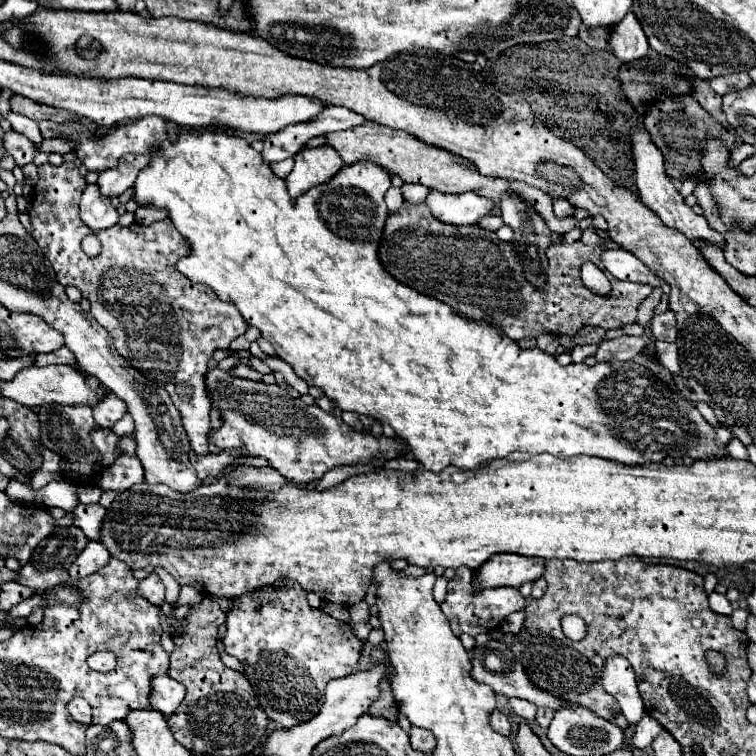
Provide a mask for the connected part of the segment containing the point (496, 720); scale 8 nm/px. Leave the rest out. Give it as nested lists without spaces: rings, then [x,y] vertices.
[[[495,710],[493,714],[491,714],[491,726],[493,726],[493,730],[495,732],[499,732],[499,734],[503,734],[503,736],[511,736],[511,732],[513,732],[513,724],[507,720],[507,716],[503,716],[499,710]]]

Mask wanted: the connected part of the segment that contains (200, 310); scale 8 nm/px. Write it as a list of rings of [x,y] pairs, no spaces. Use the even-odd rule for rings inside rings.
[[[63,162],[61,166],[51,166],[51,164],[43,164],[43,166],[39,166],[37,168],[39,170],[39,180],[37,180],[37,184],[33,186],[33,194],[31,194],[31,210],[29,210],[29,216],[31,216],[31,226],[33,226],[33,232],[31,232],[31,236],[37,240],[37,244],[39,244],[39,248],[43,250],[43,254],[47,256],[47,260],[51,262],[51,266],[53,266],[53,270],[55,270],[55,276],[57,276],[57,280],[59,280],[59,284],[61,286],[75,286],[75,288],[79,288],[79,292],[83,294],[83,298],[87,298],[89,302],[91,302],[91,314],[93,314],[93,318],[111,334],[111,338],[113,338],[113,346],[115,346],[115,350],[117,350],[117,354],[119,356],[123,356],[127,362],[131,362],[131,366],[135,366],[135,368],[139,368],[141,370],[141,374],[145,376],[145,378],[149,378],[149,380],[161,380],[161,386],[169,392],[169,396],[171,396],[171,400],[173,400],[173,404],[175,404],[175,408],[181,412],[181,416],[183,416],[183,428],[185,428],[185,432],[187,432],[187,436],[189,436],[189,442],[191,442],[191,448],[197,452],[197,454],[207,454],[209,452],[209,440],[207,440],[207,436],[209,436],[209,432],[211,432],[211,426],[209,426],[209,410],[211,410],[211,398],[209,398],[209,394],[207,394],[207,386],[205,386],[205,374],[207,374],[207,362],[213,358],[213,352],[215,350],[221,350],[221,348],[229,348],[229,344],[237,338],[237,336],[243,336],[245,334],[245,330],[249,328],[247,326],[247,322],[243,320],[243,316],[239,314],[239,310],[235,308],[235,306],[231,306],[231,304],[227,304],[227,302],[221,302],[219,298],[215,298],[215,292],[211,290],[211,288],[207,288],[207,286],[203,286],[203,284],[195,284],[195,282],[191,282],[189,278],[185,278],[183,274],[179,274],[179,270],[175,270],[175,264],[177,264],[177,260],[179,258],[183,258],[183,256],[189,256],[189,242],[175,230],[175,226],[173,226],[173,222],[167,218],[167,220],[161,220],[161,222],[153,222],[153,224],[149,224],[149,226],[139,226],[137,222],[135,224],[131,224],[131,226],[121,226],[121,224],[115,224],[115,226],[111,226],[111,228],[107,228],[107,230],[95,230],[95,232],[91,232],[91,228],[87,228],[85,226],[85,222],[79,218],[79,200],[81,200],[81,194],[83,194],[83,190],[87,188],[87,182],[85,182],[85,178],[81,176],[81,172],[79,172],[79,168],[73,164],[73,162]],[[89,234],[95,234],[99,240],[101,240],[101,244],[103,244],[103,252],[97,256],[97,258],[89,258],[89,256],[85,256],[83,254],[83,250],[81,250],[81,240],[85,238],[85,236],[89,236]]]

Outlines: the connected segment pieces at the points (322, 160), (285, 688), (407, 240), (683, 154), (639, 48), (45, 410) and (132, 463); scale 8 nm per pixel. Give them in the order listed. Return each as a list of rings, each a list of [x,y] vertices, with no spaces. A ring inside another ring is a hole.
[[[331,146],[301,150],[295,154],[295,166],[285,178],[291,198],[299,198],[309,188],[329,182],[343,168],[343,160]]]
[[[281,580],[287,582],[287,586],[277,588],[265,586],[263,590],[245,594],[243,598],[235,598],[235,606],[231,606],[231,614],[227,616],[227,632],[223,636],[223,650],[231,656],[235,656],[243,664],[243,674],[251,682],[257,700],[265,714],[281,724],[281,728],[289,730],[297,724],[303,724],[311,720],[319,708],[323,706],[323,694],[325,686],[333,678],[347,676],[357,670],[363,642],[351,632],[349,624],[335,620],[333,616],[325,614],[323,610],[313,610],[307,604],[307,592],[291,580]]]
[[[403,202],[403,206],[401,206],[397,212],[389,212],[387,222],[385,222],[385,228],[383,228],[381,242],[379,242],[379,252],[377,252],[377,254],[379,254],[379,260],[381,260],[381,264],[383,264],[383,268],[385,268],[397,282],[401,282],[401,284],[405,284],[405,286],[409,286],[409,288],[413,288],[413,290],[417,290],[417,292],[421,292],[421,294],[427,294],[427,296],[431,296],[431,298],[437,298],[437,300],[449,304],[449,306],[451,306],[453,310],[457,310],[457,314],[461,314],[461,316],[467,316],[467,318],[471,318],[471,320],[485,320],[485,322],[497,326],[503,334],[507,334],[507,336],[509,336],[511,340],[515,340],[515,342],[521,340],[521,338],[527,338],[527,336],[537,338],[539,334],[545,334],[545,332],[549,332],[549,334],[553,334],[553,336],[561,336],[561,334],[565,334],[565,336],[575,336],[583,326],[599,326],[599,328],[605,328],[605,330],[609,330],[609,328],[623,328],[623,326],[627,326],[627,324],[637,322],[637,308],[639,308],[639,304],[653,292],[653,288],[647,286],[647,284],[635,284],[635,282],[623,282],[623,280],[617,280],[617,278],[609,278],[611,284],[613,284],[611,296],[609,296],[609,298],[599,298],[599,296],[595,296],[591,290],[587,290],[587,288],[583,286],[583,282],[581,282],[581,278],[579,278],[579,272],[581,272],[581,264],[587,262],[587,260],[597,262],[597,266],[601,266],[599,260],[601,260],[601,250],[603,250],[603,248],[601,248],[601,246],[585,246],[583,242],[573,242],[573,244],[555,242],[555,244],[549,244],[549,246],[547,246],[545,254],[551,254],[551,278],[545,282],[547,292],[537,290],[535,286],[531,286],[531,284],[525,280],[523,270],[521,270],[521,264],[519,264],[519,258],[517,258],[517,254],[515,254],[511,242],[499,240],[497,234],[487,232],[487,230],[483,230],[483,228],[477,226],[477,224],[475,224],[475,226],[447,226],[447,224],[439,222],[437,218],[433,218],[429,212],[431,212],[431,210],[429,210],[427,204],[409,204],[409,202]]]
[[[663,98],[655,102],[655,106],[647,106],[645,114],[645,128],[653,140],[653,144],[661,150],[665,158],[665,172],[669,178],[679,178],[681,182],[687,180],[691,174],[703,170],[701,166],[701,152],[705,150],[707,138],[723,140],[727,150],[733,150],[737,138],[733,132],[723,128],[713,116],[709,116],[699,102],[691,98]]]
[[[629,12],[627,18],[623,18],[623,22],[619,22],[617,26],[613,26],[609,30],[607,42],[609,42],[611,54],[615,58],[619,58],[621,62],[631,62],[631,60],[643,58],[649,52],[647,38],[633,12]]]
[[[41,406],[39,420],[41,442],[45,444],[45,448],[67,458],[73,472],[79,472],[81,476],[91,476],[97,468],[97,462],[101,462],[101,456],[91,442],[91,430],[97,428],[93,420],[93,410],[89,406]]]
[[[121,454],[121,458],[117,458],[113,462],[113,466],[109,466],[109,470],[103,472],[103,476],[99,476],[99,486],[103,490],[113,490],[113,492],[121,492],[131,488],[133,484],[143,482],[143,464],[129,456],[129,454]]]

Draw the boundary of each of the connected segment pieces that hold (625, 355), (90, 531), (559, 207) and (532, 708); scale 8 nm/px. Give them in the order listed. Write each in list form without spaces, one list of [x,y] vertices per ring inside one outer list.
[[[643,334],[643,336],[619,336],[615,340],[603,340],[599,344],[599,350],[595,354],[597,362],[611,362],[611,360],[633,360],[645,346],[653,344],[653,340]]]
[[[77,504],[73,514],[75,514],[73,526],[81,528],[89,540],[97,540],[105,508],[99,504]]]
[[[559,198],[559,200],[555,200],[555,204],[553,204],[553,212],[555,212],[557,218],[567,218],[567,216],[571,216],[571,214],[575,212],[575,208],[573,208],[567,200]]]
[[[509,698],[509,704],[513,708],[513,712],[517,716],[521,716],[523,720],[535,720],[535,712],[537,712],[537,706],[527,702],[527,700],[519,700],[519,698]]]

